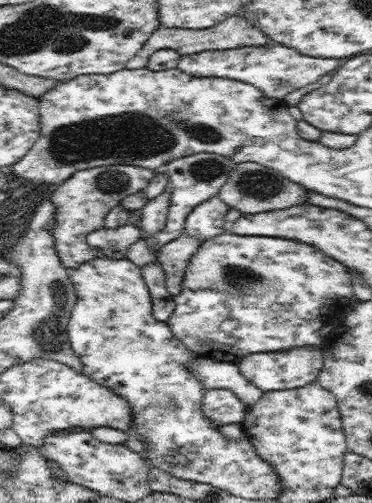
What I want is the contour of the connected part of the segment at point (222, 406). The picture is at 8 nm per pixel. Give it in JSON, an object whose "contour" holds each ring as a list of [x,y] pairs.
{"contour":[[[211,389],[205,391],[202,401],[204,414],[217,427],[242,423],[247,406],[229,389]]]}

